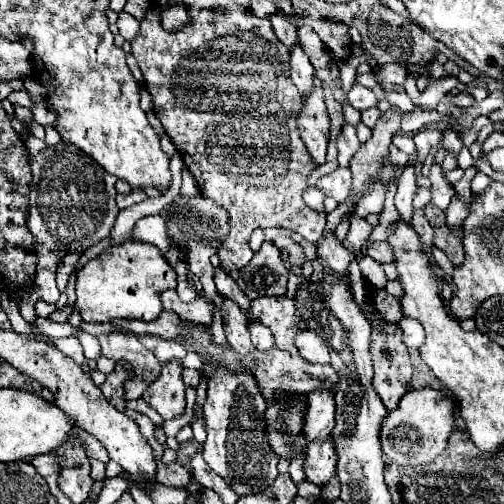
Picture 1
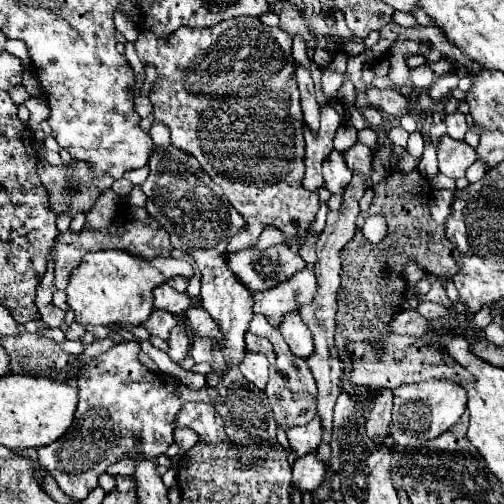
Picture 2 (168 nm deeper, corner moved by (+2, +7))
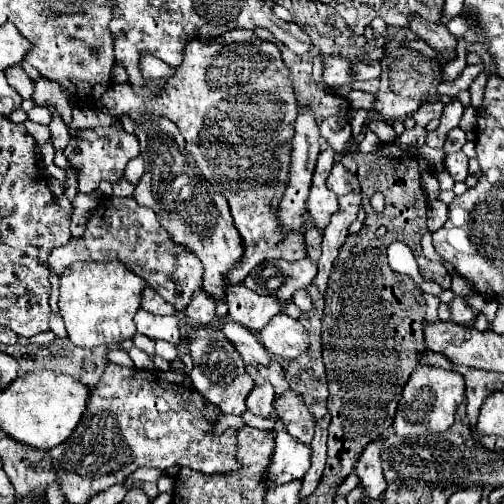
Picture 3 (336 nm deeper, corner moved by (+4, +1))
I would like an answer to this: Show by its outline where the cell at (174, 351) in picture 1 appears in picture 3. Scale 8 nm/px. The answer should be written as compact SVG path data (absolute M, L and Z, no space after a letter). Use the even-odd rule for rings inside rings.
M139 309L135 315L135 325L137 325L139 333L151 337L153 341L163 339L163 341L169 341L173 345L179 345L179 341L181 341L179 321L175 315L159 317L159 315L153 315L145 309Z

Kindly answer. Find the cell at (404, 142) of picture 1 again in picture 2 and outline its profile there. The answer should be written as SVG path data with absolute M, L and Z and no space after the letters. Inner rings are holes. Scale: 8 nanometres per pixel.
M393 127L393 129L389 131L389 139L391 139L393 145L405 147L405 145L407 145L407 137L409 137L409 133L407 133L403 127Z

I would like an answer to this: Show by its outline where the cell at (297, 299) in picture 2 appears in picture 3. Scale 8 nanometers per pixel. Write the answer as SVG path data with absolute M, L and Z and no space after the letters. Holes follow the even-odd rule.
M245 285L229 287L225 301L229 305L231 319L253 333L259 333L261 327L265 327L265 323L269 323L269 319L281 311L281 303L275 297L257 295Z

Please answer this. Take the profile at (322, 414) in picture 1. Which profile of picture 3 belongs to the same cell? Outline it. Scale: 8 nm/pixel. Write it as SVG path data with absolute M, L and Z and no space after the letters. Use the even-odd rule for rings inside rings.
M281 421L275 423L275 431L275 453L267 471L267 481L271 487L289 483L293 479L303 479L311 463L311 445L301 443L299 439L289 435Z

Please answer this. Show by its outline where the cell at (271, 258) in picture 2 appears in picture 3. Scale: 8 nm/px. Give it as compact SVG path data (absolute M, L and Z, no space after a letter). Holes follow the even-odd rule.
M311 259L303 261L265 261L259 263L243 281L243 285L259 295L273 295L279 301L291 301L297 289L305 289L317 275L317 265Z

